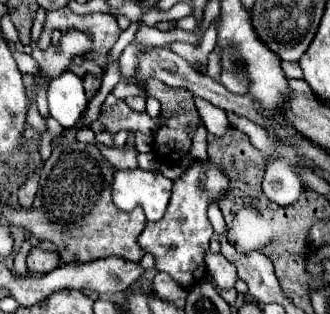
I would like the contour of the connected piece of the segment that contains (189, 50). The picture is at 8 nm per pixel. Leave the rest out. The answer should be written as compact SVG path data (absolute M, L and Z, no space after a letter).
M214 24L204 32L200 44L172 44L170 50L188 60L196 72L206 74L206 60L214 50Z

